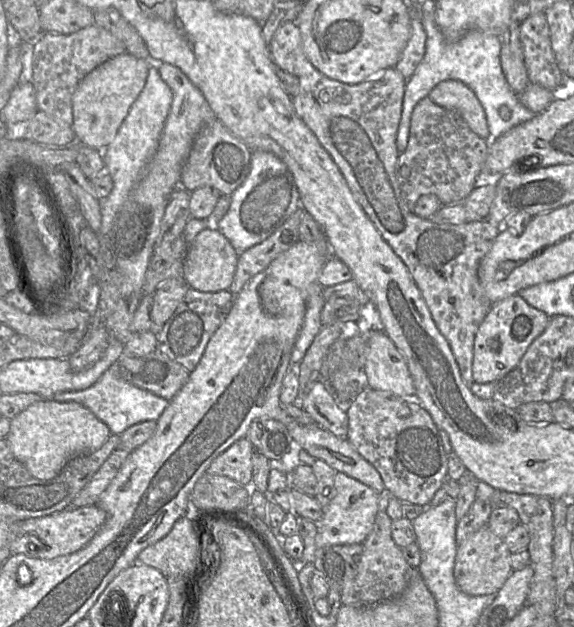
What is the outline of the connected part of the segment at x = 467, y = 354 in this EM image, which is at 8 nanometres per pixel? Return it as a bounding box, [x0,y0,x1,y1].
[270,21,501,388]

